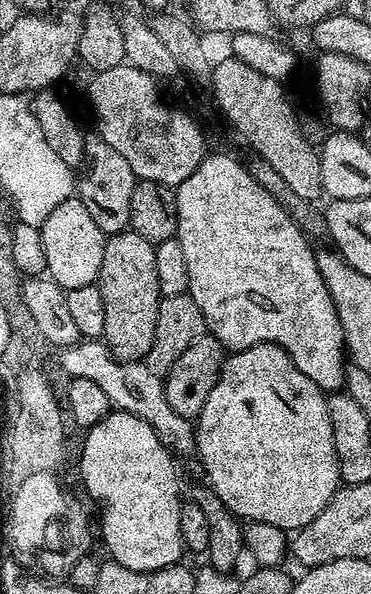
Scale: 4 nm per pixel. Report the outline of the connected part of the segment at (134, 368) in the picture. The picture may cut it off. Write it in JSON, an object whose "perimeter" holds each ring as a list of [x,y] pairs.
{"perimeter":[[[84,339],[60,351],[58,363],[68,372],[70,379],[92,380],[107,393],[110,405],[146,420],[156,430],[160,442],[176,457],[193,458],[196,455],[197,440],[194,423],[179,416],[167,403],[164,379],[151,372],[148,363],[120,362],[110,352],[104,341]]]}

